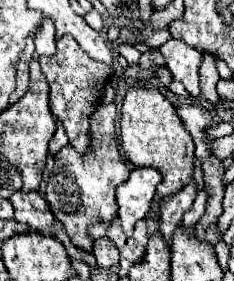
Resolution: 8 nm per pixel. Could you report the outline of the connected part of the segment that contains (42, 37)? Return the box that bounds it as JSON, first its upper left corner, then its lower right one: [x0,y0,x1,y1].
[36,18,56,56]

